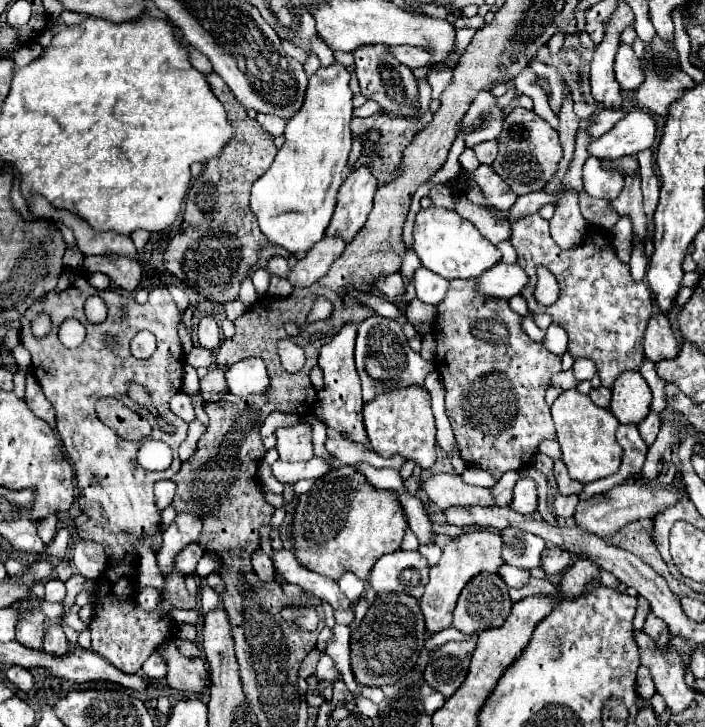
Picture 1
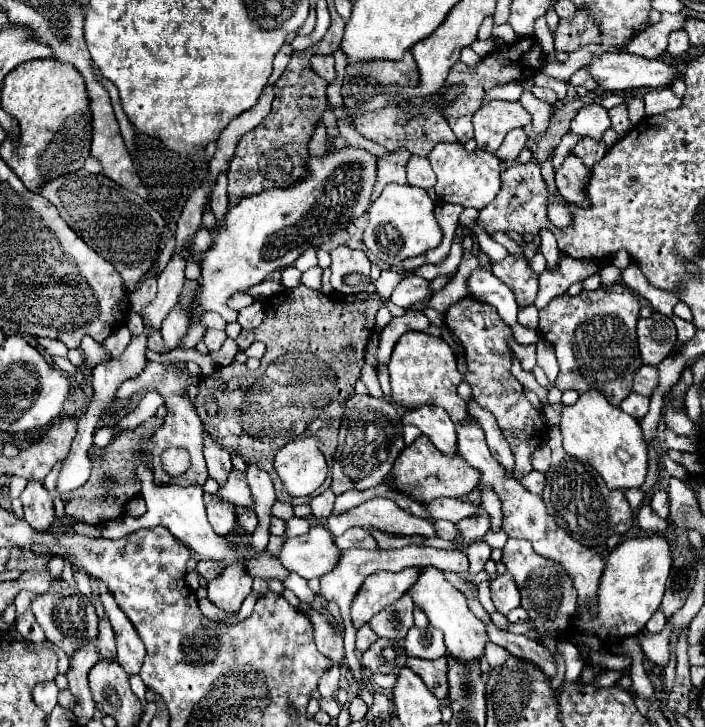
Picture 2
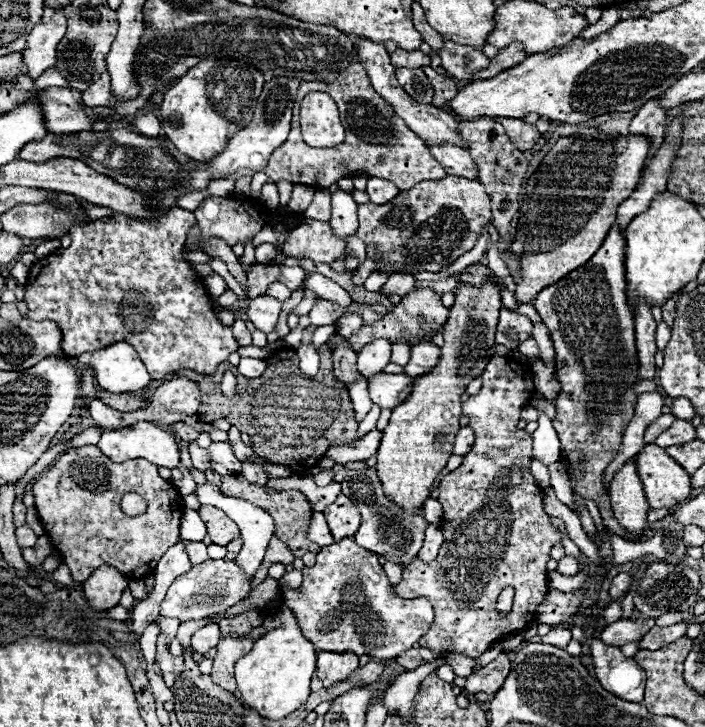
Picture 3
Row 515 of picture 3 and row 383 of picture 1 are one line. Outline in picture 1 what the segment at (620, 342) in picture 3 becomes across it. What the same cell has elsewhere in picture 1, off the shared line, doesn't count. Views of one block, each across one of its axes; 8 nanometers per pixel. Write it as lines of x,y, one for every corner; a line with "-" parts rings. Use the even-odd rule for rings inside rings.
526,216
512,222
510,242
518,252
518,266
522,266
530,278
520,292
526,298
530,314
550,314
552,322
566,330
568,354
572,354
572,358
590,358
606,388
612,388
622,372
640,368
644,358
642,334
652,314
652,296
642,280
630,276
630,266
616,256
610,236
604,230
594,230
574,250
562,250
552,240
548,220
-
536,264
544,264
560,284
560,298
552,306
538,306
532,296

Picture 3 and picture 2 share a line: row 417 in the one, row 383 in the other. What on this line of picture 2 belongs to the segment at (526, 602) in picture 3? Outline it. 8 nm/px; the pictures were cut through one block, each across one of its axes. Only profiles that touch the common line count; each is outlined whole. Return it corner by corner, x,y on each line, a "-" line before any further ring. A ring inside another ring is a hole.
470,296
458,300
446,310
446,326
460,338
464,356
468,362
468,372
464,380
472,388
472,400
490,410
508,440
512,454
516,458
514,466
514,478
520,480
524,474
532,470
532,454
542,442
544,422
540,418
540,412
528,402
522,384
510,374
510,366
514,360
512,350
508,348
508,340
514,340
512,328
500,318
498,310
490,304
478,302

